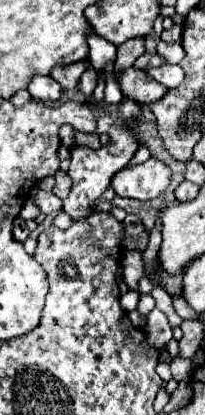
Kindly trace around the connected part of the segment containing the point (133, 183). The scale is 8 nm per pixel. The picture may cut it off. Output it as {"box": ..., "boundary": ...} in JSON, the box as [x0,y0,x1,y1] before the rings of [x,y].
{"box":[111,158,171,200],"boundary":[[[149,158],[143,164],[119,170],[113,176],[111,186],[117,190],[117,196],[151,200],[159,198],[167,190],[169,180],[171,180],[171,168],[157,158]]]}

